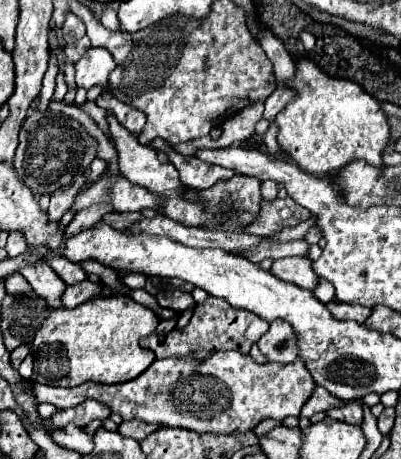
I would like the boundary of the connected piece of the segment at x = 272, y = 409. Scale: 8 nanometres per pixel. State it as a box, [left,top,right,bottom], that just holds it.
[35,351,313,433]

